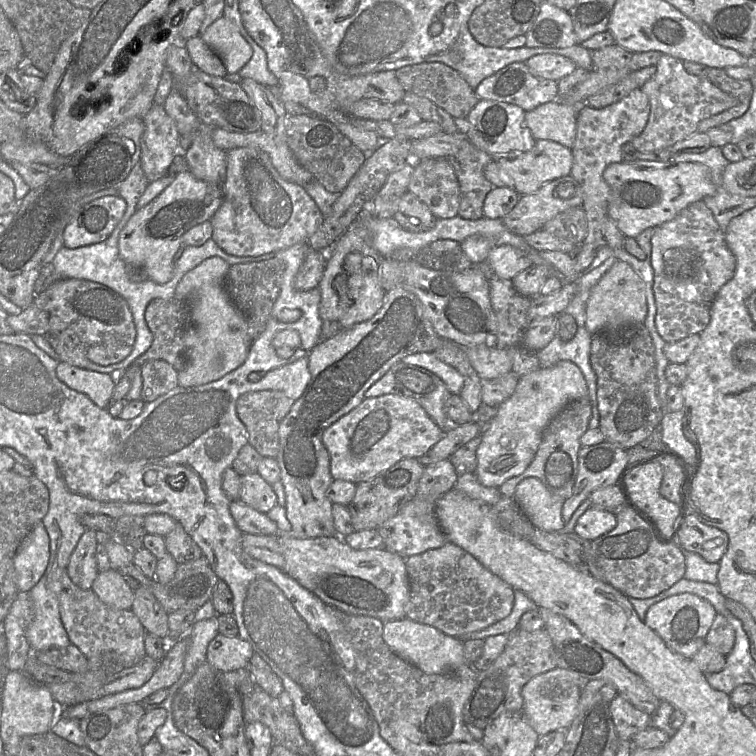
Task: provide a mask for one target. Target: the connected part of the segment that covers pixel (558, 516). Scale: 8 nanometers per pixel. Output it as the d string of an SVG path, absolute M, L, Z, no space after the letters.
M529 477L521 481L513 498L535 528L556 532L566 525L562 519L565 499L551 494L539 479Z

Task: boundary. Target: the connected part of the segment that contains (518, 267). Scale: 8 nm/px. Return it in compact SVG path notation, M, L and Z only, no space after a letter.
M510 245L495 246L486 261L497 277L508 280L533 265L519 249Z

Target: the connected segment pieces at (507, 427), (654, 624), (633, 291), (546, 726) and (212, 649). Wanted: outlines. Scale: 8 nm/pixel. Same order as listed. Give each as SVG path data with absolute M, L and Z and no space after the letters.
M568 360L522 376L514 393L497 407L496 416L482 431L476 451L478 481L483 486L499 488L508 479L522 474L533 461L549 423L570 402L585 396L588 396L585 378L580 368Z
M693 593L666 597L649 607L644 623L654 630L674 652L692 658L706 642L706 635L717 614L714 606Z
M615 261L611 269L590 292L586 303L586 329L591 335L595 335L604 330L619 330L643 325L647 312L644 281L630 265Z
M556 667L529 680L522 688L522 712L539 736L566 730L577 714L583 681L573 672Z
M219 633L210 641L206 658L219 672L228 672L247 668L253 654L248 641L239 636L229 637Z

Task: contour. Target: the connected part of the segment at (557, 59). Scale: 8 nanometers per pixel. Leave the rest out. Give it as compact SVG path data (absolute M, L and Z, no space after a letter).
M538 54L525 63L533 75L556 82L577 68L571 59L557 54Z

